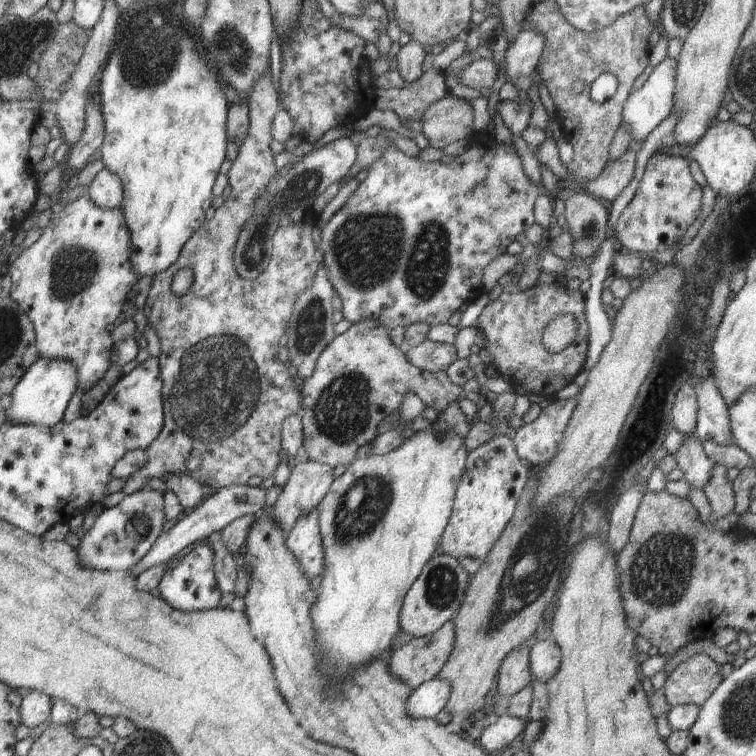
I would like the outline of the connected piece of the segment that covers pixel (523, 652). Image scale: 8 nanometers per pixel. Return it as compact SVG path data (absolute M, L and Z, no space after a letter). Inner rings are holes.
M531 643L516 646L500 664L497 692L508 701L534 679L530 670L530 647Z

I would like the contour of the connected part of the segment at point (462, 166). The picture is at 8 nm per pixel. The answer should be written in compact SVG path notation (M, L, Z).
M480 134L480 138L484 138L484 144L480 144L480 146L477 146L476 148L466 149L460 155L446 155L443 156L441 161L432 162L424 162L418 157L410 157L403 151L400 151L400 149L398 149L398 147L395 145L388 146L388 148L384 150L384 154L382 154L382 156L380 156L380 158L378 158L378 160L376 160L376 162L368 169L367 178L360 182L358 188L351 196L349 196L345 206L340 208L340 210L338 210L338 212L336 212L336 214L334 214L334 216L332 216L332 218L330 218L330 220L324 224L324 226L322 226L321 241L318 246L316 246L316 248L318 248L323 256L322 264L324 264L324 266L326 266L326 270L328 270L328 280L330 280L332 288L334 288L336 294L338 294L337 296L340 296L340 299L342 300L341 311L343 312L343 317L344 319L348 320L350 324L356 324L361 320L370 319L376 320L376 322L380 324L380 326L383 326L386 330L390 328L405 328L416 323L429 324L430 327L438 326L439 324L448 324L450 316L452 316L456 310L459 310L460 306L462 306L464 302L468 304L472 303L478 297L478 295L483 294L484 287L482 284L482 274L484 274L486 266L488 266L488 264L490 264L494 258L506 253L507 246L516 240L516 236L522 232L526 232L526 230L528 230L528 228L534 224L534 202L536 202L536 198L538 198L542 192L546 192L544 186L542 184L534 184L534 182L532 182L532 180L526 176L524 173L524 166L522 166L522 160L512 146L496 142L496 140L494 140L492 136L488 136L488 134Z

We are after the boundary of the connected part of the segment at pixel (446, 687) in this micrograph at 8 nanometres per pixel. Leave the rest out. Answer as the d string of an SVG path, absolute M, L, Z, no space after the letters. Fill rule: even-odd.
M434 678L411 691L406 702L406 714L414 720L432 718L446 706L450 696L450 684L442 678Z

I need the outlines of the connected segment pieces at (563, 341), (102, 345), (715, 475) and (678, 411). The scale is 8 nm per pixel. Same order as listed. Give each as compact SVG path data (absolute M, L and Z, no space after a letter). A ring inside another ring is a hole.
M572 314L554 316L542 332L542 344L550 354L566 350L578 334L578 322Z
M85 194L66 201L61 196L53 199L49 225L42 228L40 238L24 249L6 274L12 279L10 298L32 321L39 357L66 360L76 368L76 394L88 392L110 368L112 338L108 327L122 312L122 306L140 276L130 268L130 232L122 208L98 208Z
M714 464L710 480L703 490L715 519L720 519L734 511L736 506L734 491L726 476L724 464Z
M682 383L676 393L674 406L670 413L670 420L674 429L682 434L694 433L697 426L697 412L699 406L696 391L691 384Z

